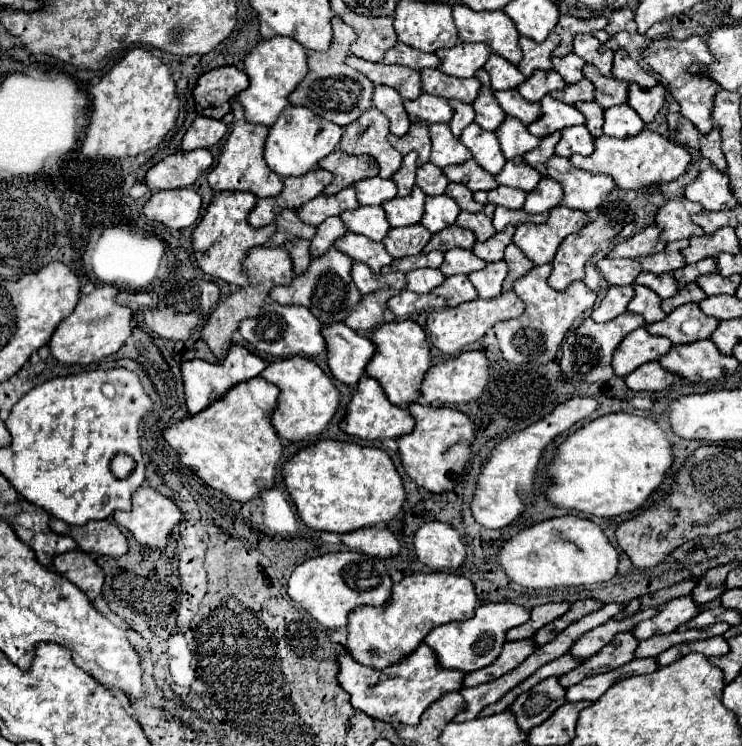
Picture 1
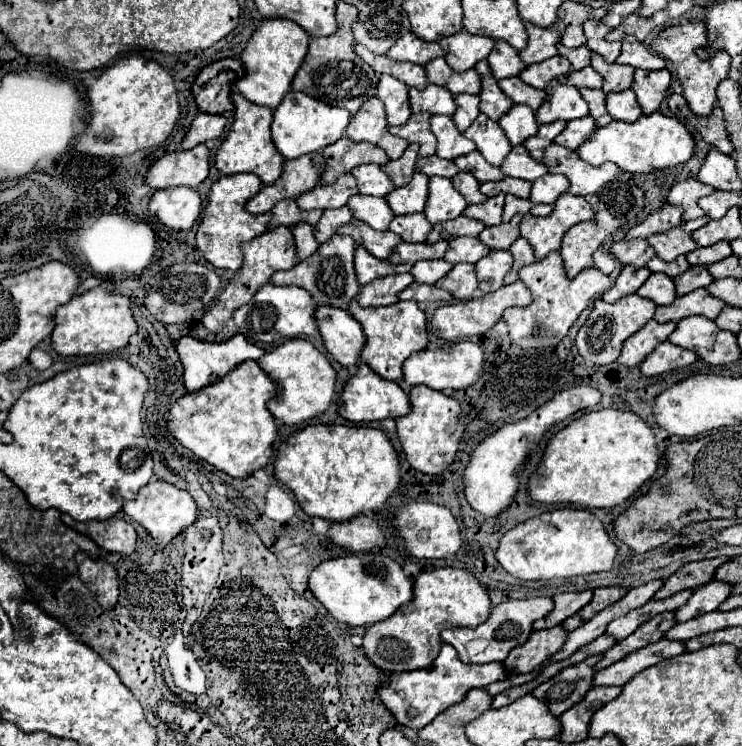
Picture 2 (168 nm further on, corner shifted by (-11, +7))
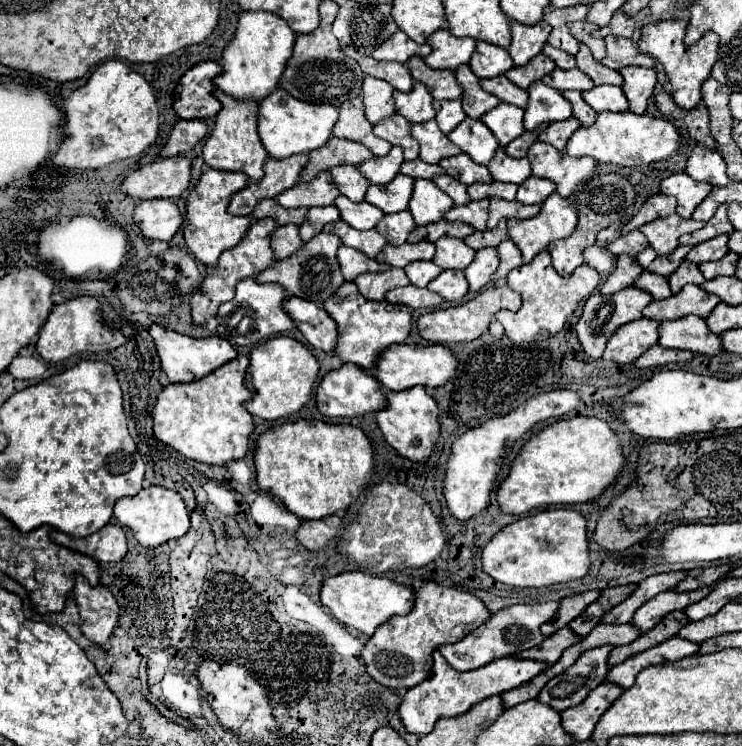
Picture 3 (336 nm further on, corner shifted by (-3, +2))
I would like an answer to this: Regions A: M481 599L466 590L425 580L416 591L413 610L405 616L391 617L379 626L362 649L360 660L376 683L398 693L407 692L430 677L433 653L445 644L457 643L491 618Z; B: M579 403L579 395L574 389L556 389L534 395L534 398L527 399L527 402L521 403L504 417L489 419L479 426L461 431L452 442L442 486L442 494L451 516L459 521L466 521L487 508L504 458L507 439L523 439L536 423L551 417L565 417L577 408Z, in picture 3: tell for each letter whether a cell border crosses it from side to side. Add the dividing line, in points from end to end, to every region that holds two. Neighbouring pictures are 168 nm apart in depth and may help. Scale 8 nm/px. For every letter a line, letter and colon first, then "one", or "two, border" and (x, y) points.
A: one
B: one

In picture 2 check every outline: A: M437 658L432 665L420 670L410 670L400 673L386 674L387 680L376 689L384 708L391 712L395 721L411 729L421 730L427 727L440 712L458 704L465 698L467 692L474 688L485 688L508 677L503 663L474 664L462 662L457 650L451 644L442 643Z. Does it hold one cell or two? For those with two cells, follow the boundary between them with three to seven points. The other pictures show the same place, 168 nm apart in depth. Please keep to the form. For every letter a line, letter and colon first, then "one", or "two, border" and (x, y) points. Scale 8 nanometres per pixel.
A: one

